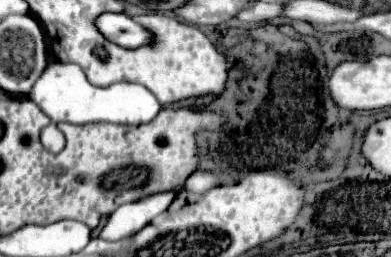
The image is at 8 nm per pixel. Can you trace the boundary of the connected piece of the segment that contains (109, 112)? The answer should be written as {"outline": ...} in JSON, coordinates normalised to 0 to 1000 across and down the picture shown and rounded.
{"outline":[[[133,237],[82,354],[77,377],[138,479],[302,479],[302,486],[358,486],[384,479],[414,409],[399,393],[399,377],[368,339],[348,323],[292,323],[276,339],[240,339],[225,323],[215,276],[189,245],[153,245]]]}

